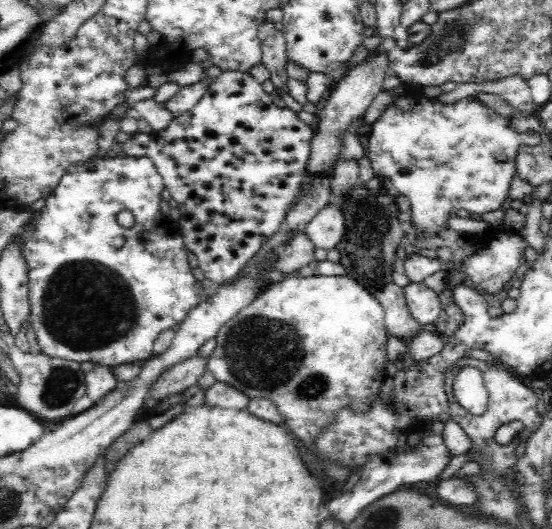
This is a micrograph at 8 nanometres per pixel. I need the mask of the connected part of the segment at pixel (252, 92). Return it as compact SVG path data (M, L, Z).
M226 70L220 76L214 78L207 92L199 99L191 110L174 117L167 125L167 129L150 134L152 140L144 143L146 156L157 167L164 182L164 188L169 190L173 200L179 204L181 220L179 220L179 232L183 236L183 242L189 252L193 252L198 258L198 267L204 272L204 278L214 282L215 287L232 280L257 252L261 245L273 236L283 223L286 214L293 204L293 200L299 194L299 186L305 178L305 164L309 160L309 141L312 140L314 130L310 128L309 119L295 111L283 106L274 96L265 92L261 83L253 78L248 71Z

